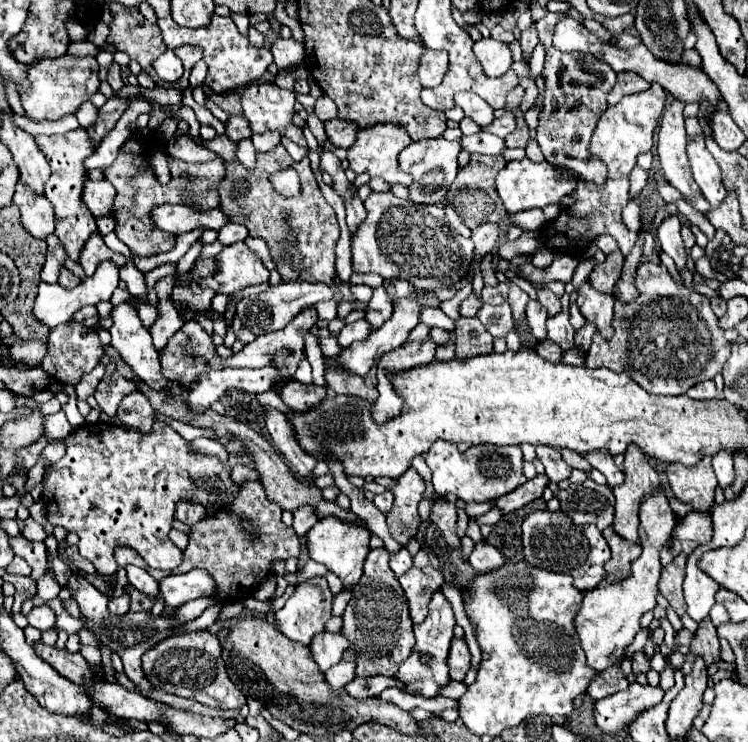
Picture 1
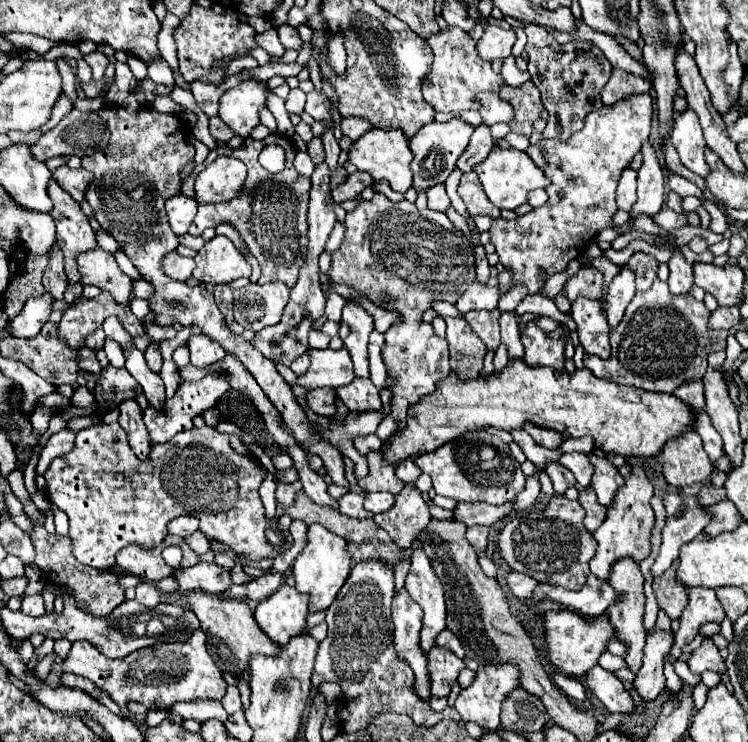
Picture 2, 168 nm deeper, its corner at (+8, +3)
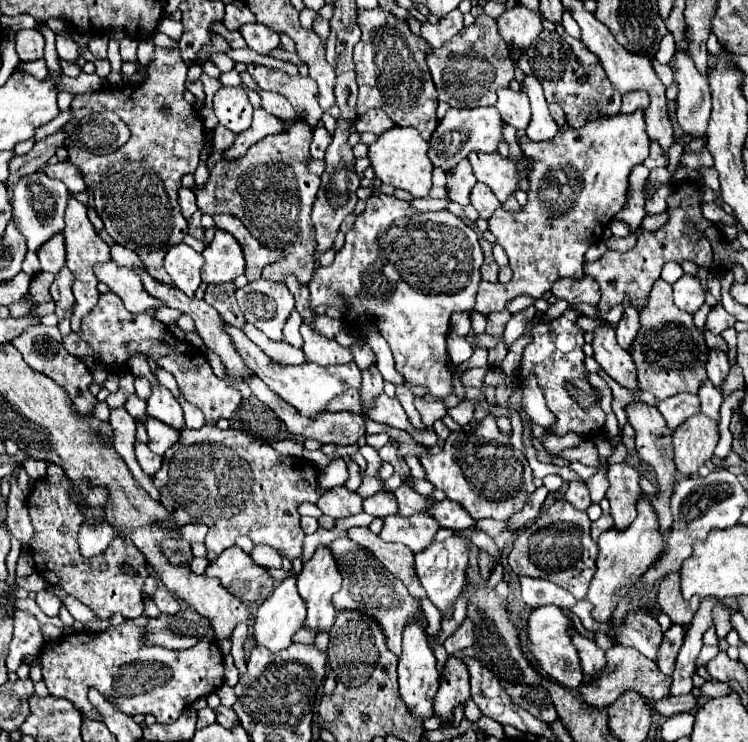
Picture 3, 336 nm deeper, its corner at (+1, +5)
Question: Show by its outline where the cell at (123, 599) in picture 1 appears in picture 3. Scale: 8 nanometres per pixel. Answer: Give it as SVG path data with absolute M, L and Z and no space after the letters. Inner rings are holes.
M53 464L47 466L47 476L31 486L31 494L27 498L29 516L35 530L31 556L41 578L49 584L59 584L67 590L67 594L79 598L93 610L97 622L89 622L87 628L103 632L109 628L109 618L115 612L123 614L123 618L137 618L143 614L141 588L149 576L149 570L143 554L133 546L133 542L121 536L109 544L105 554L99 554L97 558L81 558L81 552L77 550L77 530L85 522L85 514L81 514L79 502L73 500L75 496L77 490L69 486L63 470Z

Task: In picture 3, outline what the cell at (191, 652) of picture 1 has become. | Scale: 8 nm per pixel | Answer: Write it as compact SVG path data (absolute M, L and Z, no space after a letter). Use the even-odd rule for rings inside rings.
M125 620L123 624L109 628L105 632L81 632L81 634L67 634L57 640L45 642L43 650L35 656L25 656L25 664L41 664L43 680L51 692L51 696L67 698L85 720L99 720L103 722L97 708L93 708L87 700L87 690L97 688L117 710L135 716L135 714L153 714L159 724L175 722L181 716L185 706L193 704L197 698L203 698L215 692L223 684L223 656L215 642L197 642L197 646L187 650L169 650L161 646L145 646L141 642L141 628L133 624L133 620Z

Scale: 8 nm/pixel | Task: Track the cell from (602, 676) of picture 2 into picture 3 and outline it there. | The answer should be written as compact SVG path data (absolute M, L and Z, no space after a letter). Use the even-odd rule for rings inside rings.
M569 626L569 634L573 634L573 644L577 646L583 672L585 674L597 674L605 666L603 650L597 648L597 644L593 640L587 640L581 634L577 634L577 630L573 630L571 626Z

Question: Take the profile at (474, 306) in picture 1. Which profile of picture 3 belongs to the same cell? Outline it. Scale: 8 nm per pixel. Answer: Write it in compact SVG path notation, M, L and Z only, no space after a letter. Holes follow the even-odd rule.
M637 110L633 114L617 114L617 116L601 116L597 120L587 122L583 128L559 132L555 138L547 142L533 142L527 136L519 138L519 146L529 156L533 172L529 172L529 190L527 204L521 206L519 212L509 212L499 208L487 222L489 230L495 234L497 244L503 246L509 256L513 278L507 284L501 282L479 282L479 290L475 296L475 310L481 314L501 312L507 302L515 296L527 294L533 298L541 298L555 280L559 278L583 278L583 262L589 246L601 242L603 232L609 220L623 210L625 192L629 188L629 174L635 164L641 164L649 154L649 136L645 130L643 112Z

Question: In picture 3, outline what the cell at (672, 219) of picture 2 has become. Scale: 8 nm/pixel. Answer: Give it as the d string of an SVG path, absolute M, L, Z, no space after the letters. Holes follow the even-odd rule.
M661 212L661 214L657 214L657 216L645 216L639 228L641 228L643 232L655 232L655 230L659 230L667 220L669 220L669 214L667 214L667 212Z

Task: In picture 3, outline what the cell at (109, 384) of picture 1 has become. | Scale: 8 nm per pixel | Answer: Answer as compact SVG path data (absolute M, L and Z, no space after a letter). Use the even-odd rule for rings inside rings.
M137 376L137 378L135 378L135 392L137 392L139 398L147 400L147 398L151 396L151 384L149 384L149 380Z

